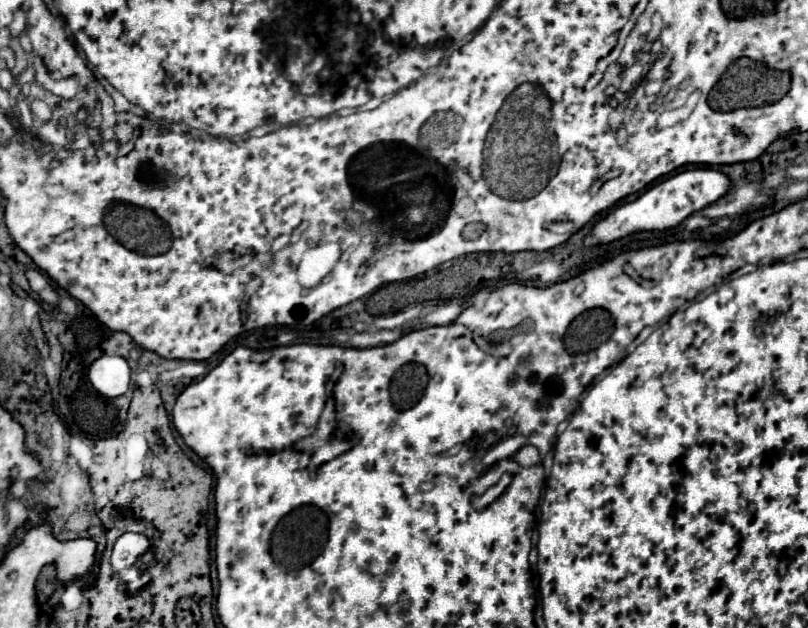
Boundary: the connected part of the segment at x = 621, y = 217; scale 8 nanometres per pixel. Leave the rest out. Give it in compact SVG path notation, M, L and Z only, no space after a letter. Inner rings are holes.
M688 169L680 171L676 175L670 175L668 179L652 185L646 189L638 199L620 205L616 211L612 211L608 217L598 221L592 229L592 235L586 237L586 245L598 245L598 243L610 243L624 235L636 233L636 231L664 231L670 227L676 227L682 223L690 213L704 209L706 205L714 203L728 191L728 177L714 169Z

